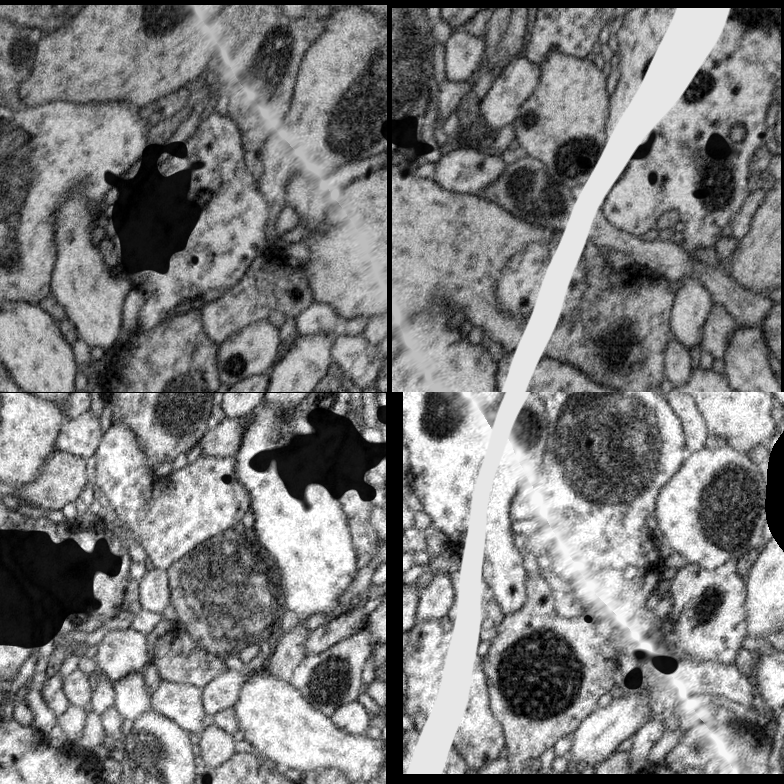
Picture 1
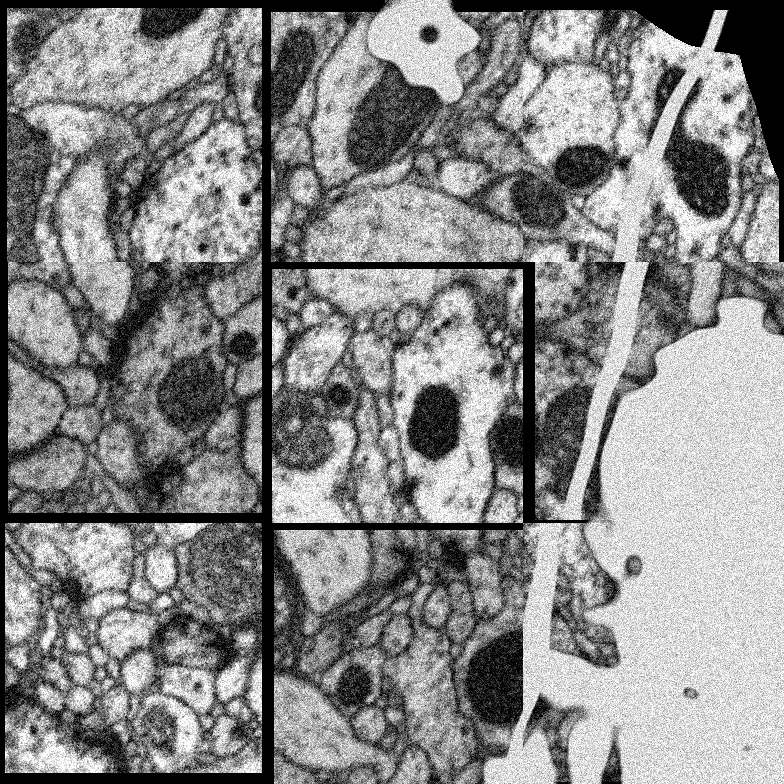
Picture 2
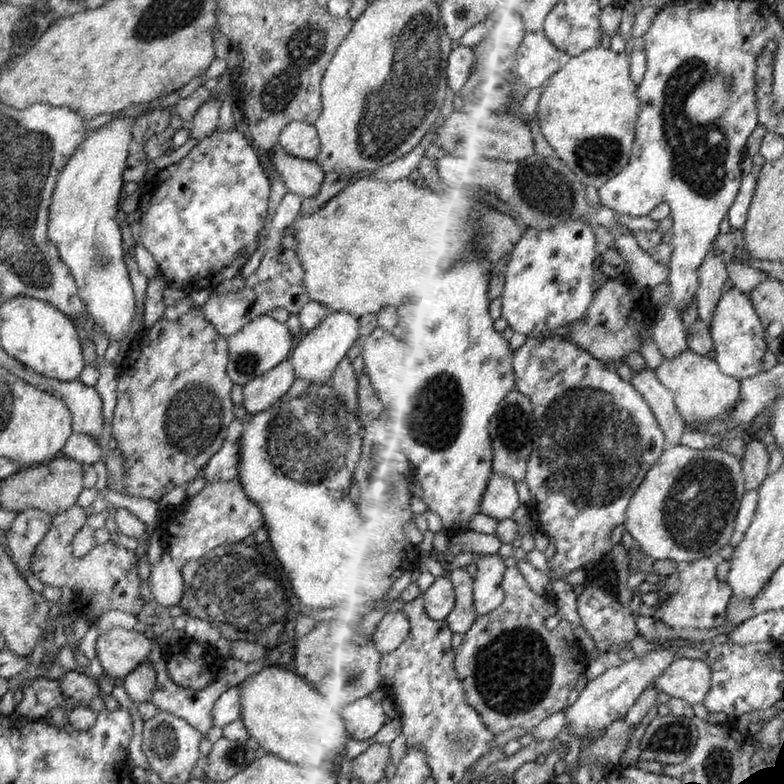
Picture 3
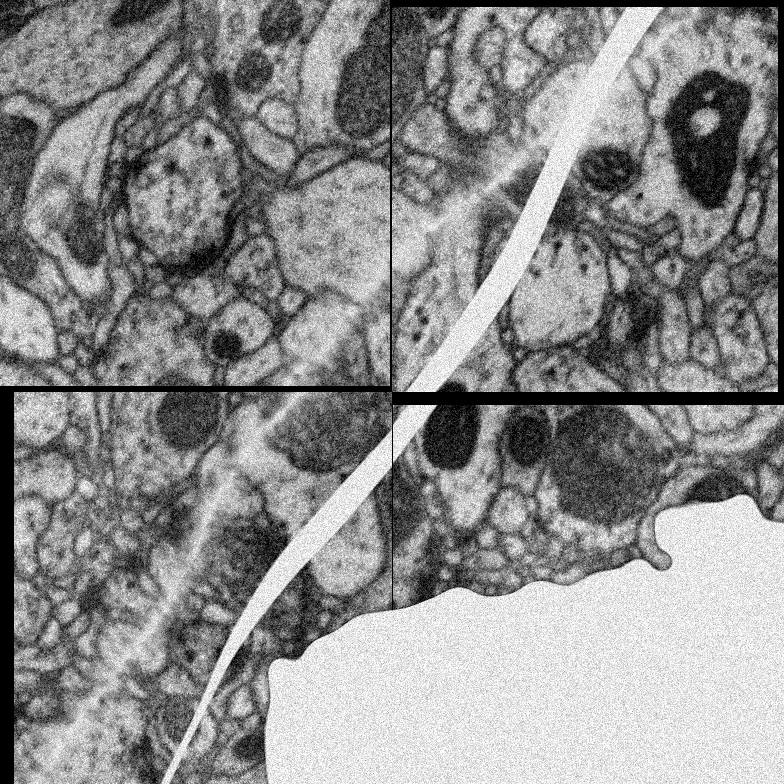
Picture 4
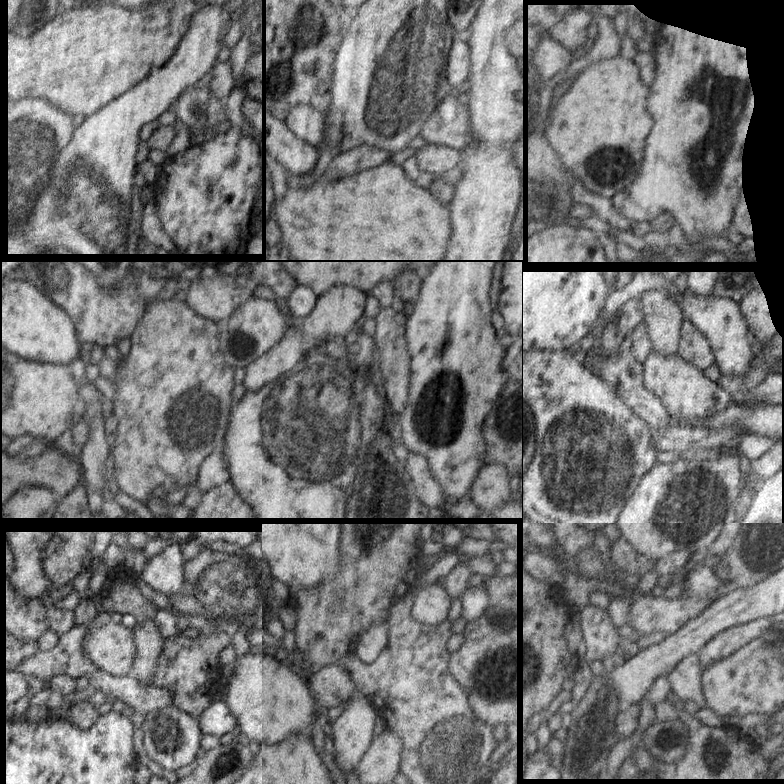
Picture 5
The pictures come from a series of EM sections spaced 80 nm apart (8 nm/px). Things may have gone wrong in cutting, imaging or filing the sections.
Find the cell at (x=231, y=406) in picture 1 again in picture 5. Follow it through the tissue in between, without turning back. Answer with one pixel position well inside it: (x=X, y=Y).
(x=273, y=365)

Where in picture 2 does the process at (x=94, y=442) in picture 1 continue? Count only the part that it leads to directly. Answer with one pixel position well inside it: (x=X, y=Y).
(x=84, y=425)

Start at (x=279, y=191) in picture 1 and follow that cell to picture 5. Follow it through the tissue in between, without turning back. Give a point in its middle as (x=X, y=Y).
(x=306, y=122)

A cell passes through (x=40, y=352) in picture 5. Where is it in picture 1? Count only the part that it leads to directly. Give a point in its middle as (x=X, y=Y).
(x=28, y=341)

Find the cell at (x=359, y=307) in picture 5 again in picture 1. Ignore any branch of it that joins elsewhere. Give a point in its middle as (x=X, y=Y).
(x=293, y=378)

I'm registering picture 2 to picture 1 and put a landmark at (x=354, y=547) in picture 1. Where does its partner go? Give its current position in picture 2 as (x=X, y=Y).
(x=377, y=551)

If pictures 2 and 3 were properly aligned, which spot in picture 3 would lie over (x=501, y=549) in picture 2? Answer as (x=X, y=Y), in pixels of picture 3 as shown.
(x=500, y=540)

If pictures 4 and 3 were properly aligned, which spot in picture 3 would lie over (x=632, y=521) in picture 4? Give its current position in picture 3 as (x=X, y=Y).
(x=617, y=501)

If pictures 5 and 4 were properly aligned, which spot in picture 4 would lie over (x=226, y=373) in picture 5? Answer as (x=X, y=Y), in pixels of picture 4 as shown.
(x=205, y=369)

